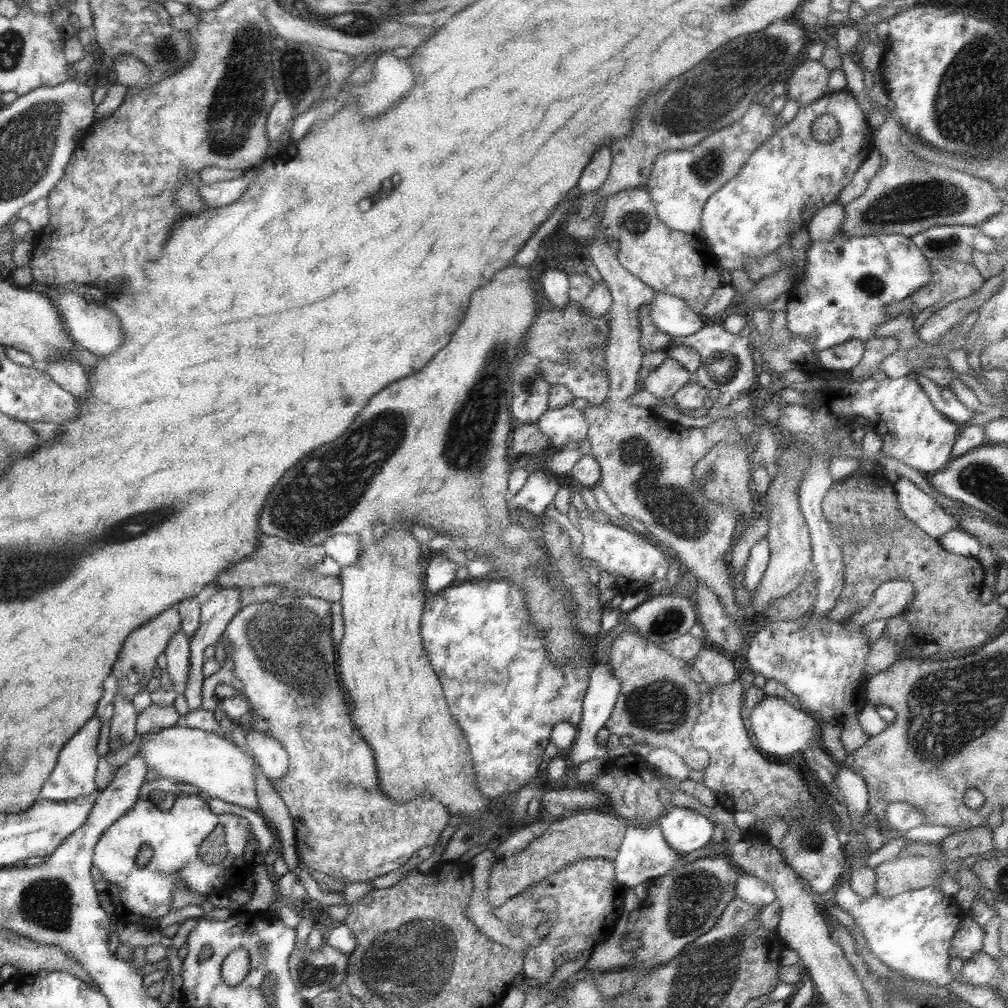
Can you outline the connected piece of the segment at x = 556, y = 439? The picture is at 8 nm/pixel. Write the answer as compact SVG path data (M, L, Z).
M569 405L546 410L537 420L536 427L549 444L548 451L559 450L568 442L586 438L587 423L582 410Z

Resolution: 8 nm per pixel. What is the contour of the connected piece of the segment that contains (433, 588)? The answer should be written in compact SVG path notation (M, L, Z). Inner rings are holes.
M443 554L427 555L424 560L424 590L437 594L451 586L455 579L455 562L445 559Z

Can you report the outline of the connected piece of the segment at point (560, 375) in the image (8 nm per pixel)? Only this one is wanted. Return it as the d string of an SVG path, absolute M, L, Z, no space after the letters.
M581 350L567 356L568 363L539 361L538 370L549 385L564 386L574 398L599 405L608 394L608 378L604 350Z

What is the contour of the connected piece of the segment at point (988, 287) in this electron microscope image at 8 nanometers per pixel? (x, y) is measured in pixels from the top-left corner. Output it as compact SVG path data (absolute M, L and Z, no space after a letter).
M999 272L988 279L984 279L981 288L967 298L955 300L931 313L922 325L915 330L916 335L923 340L935 344L952 328L953 323L965 319L972 310L978 309L1001 286L1002 274Z

